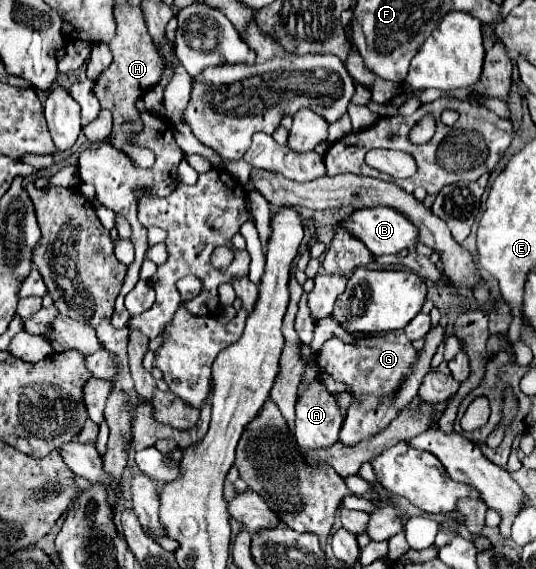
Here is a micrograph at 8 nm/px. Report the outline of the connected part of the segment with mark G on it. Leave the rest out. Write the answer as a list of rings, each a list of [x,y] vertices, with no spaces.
[[[402,329],[390,331],[386,335],[356,337],[354,343],[346,343],[340,337],[330,337],[318,351],[316,365],[334,381],[348,385],[352,393],[392,397],[392,393],[400,389],[400,383],[404,383],[404,377],[412,373],[412,365],[416,365],[416,349],[406,339]]]

